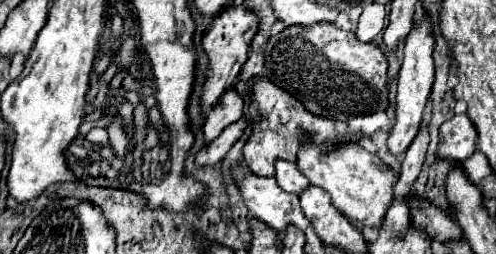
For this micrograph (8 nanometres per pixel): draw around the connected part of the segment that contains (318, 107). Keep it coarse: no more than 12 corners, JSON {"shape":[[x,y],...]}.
{"shape":[[332,23],[286,27],[264,77],[338,121],[388,105],[386,55]]}

